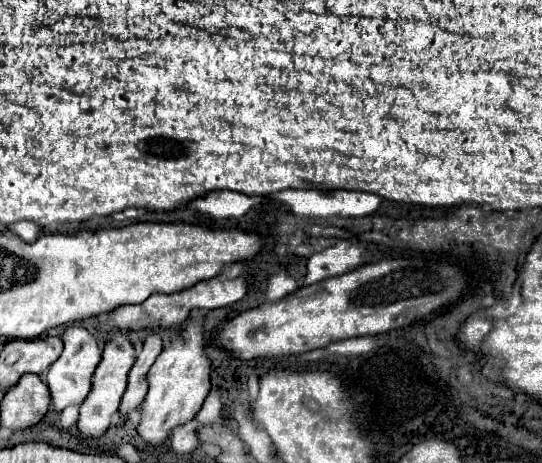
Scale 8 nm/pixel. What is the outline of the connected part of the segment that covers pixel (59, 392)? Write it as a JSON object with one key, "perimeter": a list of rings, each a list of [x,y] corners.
{"perimeter":[[[68,327],[62,341],[64,341],[62,355],[46,371],[46,385],[50,391],[50,411],[56,411],[56,413],[60,413],[68,405],[78,405],[86,399],[90,391],[92,371],[96,369],[96,363],[100,363],[102,359],[102,349],[98,347],[96,339],[92,337],[92,333],[88,333],[82,327]]]}

